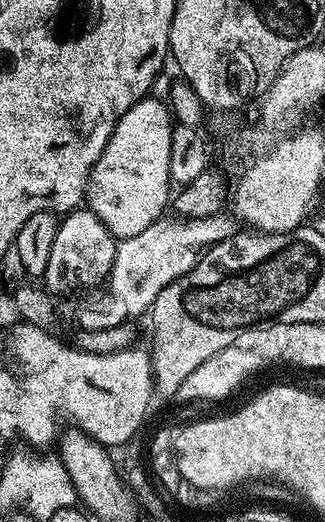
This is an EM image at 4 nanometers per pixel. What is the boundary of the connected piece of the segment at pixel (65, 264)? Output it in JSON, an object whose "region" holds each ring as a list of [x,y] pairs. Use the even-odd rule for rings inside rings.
{"region":[[[87,209],[67,212],[60,219],[54,246],[50,248],[50,261],[42,276],[43,286],[56,297],[80,291],[83,287],[96,287],[100,282],[101,286],[111,276],[117,242],[116,236],[102,225],[94,212]]]}

